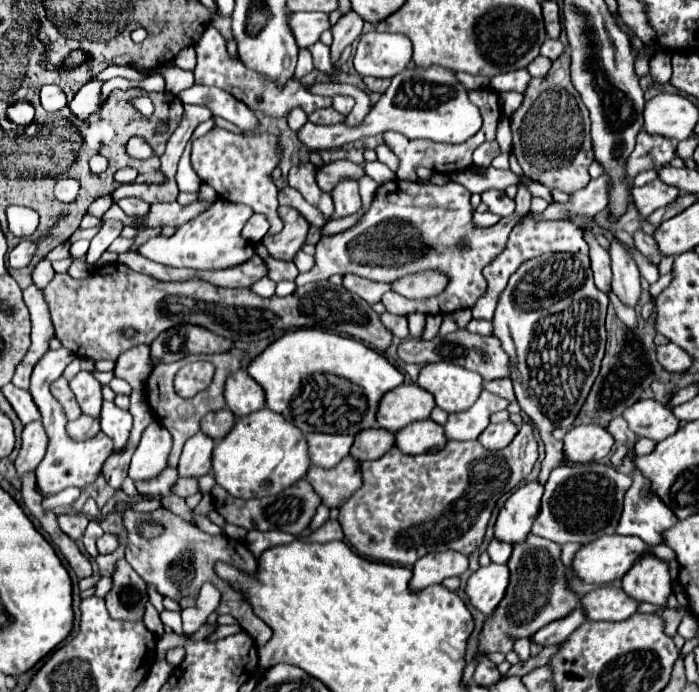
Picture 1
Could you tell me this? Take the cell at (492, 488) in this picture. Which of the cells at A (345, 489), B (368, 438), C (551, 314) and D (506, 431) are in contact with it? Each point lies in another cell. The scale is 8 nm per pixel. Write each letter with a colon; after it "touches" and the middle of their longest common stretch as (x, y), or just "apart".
A: touches (358, 488)
B: touches (379, 457)
C: touches (533, 424)
D: touches (500, 448)

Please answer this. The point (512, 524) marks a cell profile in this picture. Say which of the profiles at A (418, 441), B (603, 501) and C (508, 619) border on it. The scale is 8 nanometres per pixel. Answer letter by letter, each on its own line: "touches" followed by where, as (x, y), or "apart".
A: apart
B: touches (539, 507)
C: touches (521, 540)

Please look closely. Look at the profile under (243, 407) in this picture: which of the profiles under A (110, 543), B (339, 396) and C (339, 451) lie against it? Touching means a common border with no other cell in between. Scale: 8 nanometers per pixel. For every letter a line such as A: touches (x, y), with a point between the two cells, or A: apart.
A: apart
B: touches (258, 383)
C: apart

